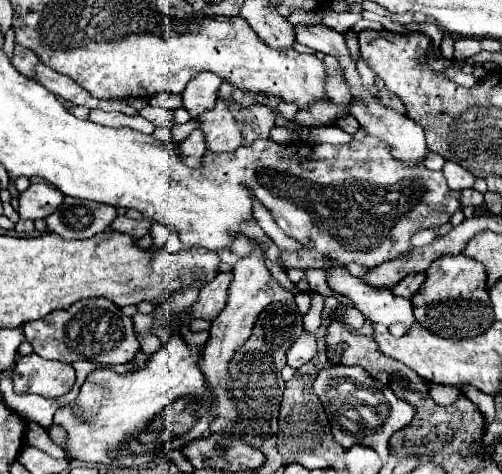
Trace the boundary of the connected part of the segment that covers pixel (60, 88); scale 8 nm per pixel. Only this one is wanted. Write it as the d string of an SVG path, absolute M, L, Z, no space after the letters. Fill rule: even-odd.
M45 64L37 66L37 82L43 84L49 92L53 92L55 96L61 96L67 102L73 102L77 106L85 106L85 108L99 108L99 110L117 110L129 116L135 116L137 110L131 108L125 100L99 100L93 98L85 88L81 88L75 80L47 68Z

